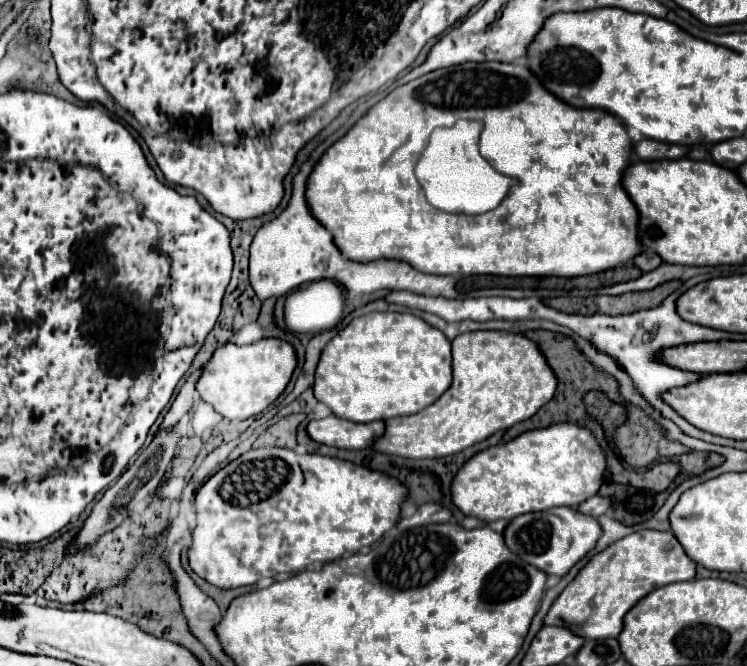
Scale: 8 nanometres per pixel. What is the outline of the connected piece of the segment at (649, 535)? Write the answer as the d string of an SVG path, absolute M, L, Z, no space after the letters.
M640 530L596 554L552 604L544 624L572 628L582 638L618 638L626 612L638 600L660 586L694 578L696 562L684 552L672 532Z

